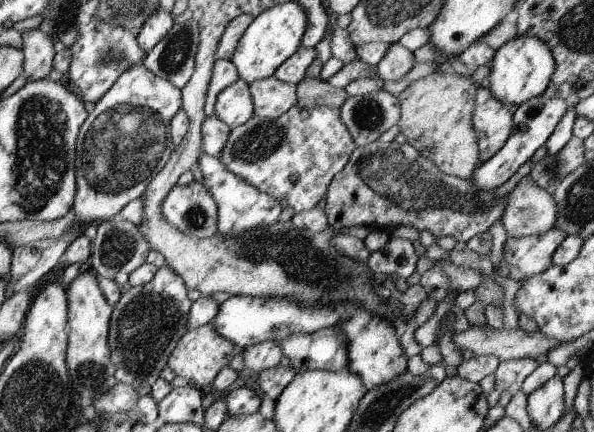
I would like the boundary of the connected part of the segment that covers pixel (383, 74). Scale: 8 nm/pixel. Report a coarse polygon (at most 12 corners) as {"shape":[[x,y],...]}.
{"shape":[[390,44],[376,65],[383,82],[398,81],[414,63],[412,52]]}

